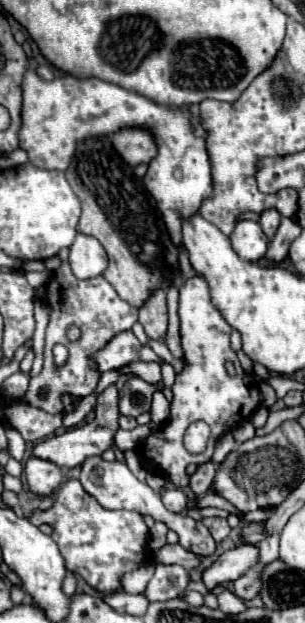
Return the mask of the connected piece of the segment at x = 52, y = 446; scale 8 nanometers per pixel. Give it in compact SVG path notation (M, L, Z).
M109 386L97 400L97 406L95 406L95 420L85 424L85 426L75 426L75 428L69 428L65 430L63 434L59 436L51 436L39 444L33 446L33 456L37 458L43 458L43 460L49 460L61 468L73 468L73 466L81 466L81 462L87 458L87 456L93 456L93 454L103 454L107 448L111 448L113 444L113 432L117 430L117 418L119 418L119 410L117 410L117 386Z

